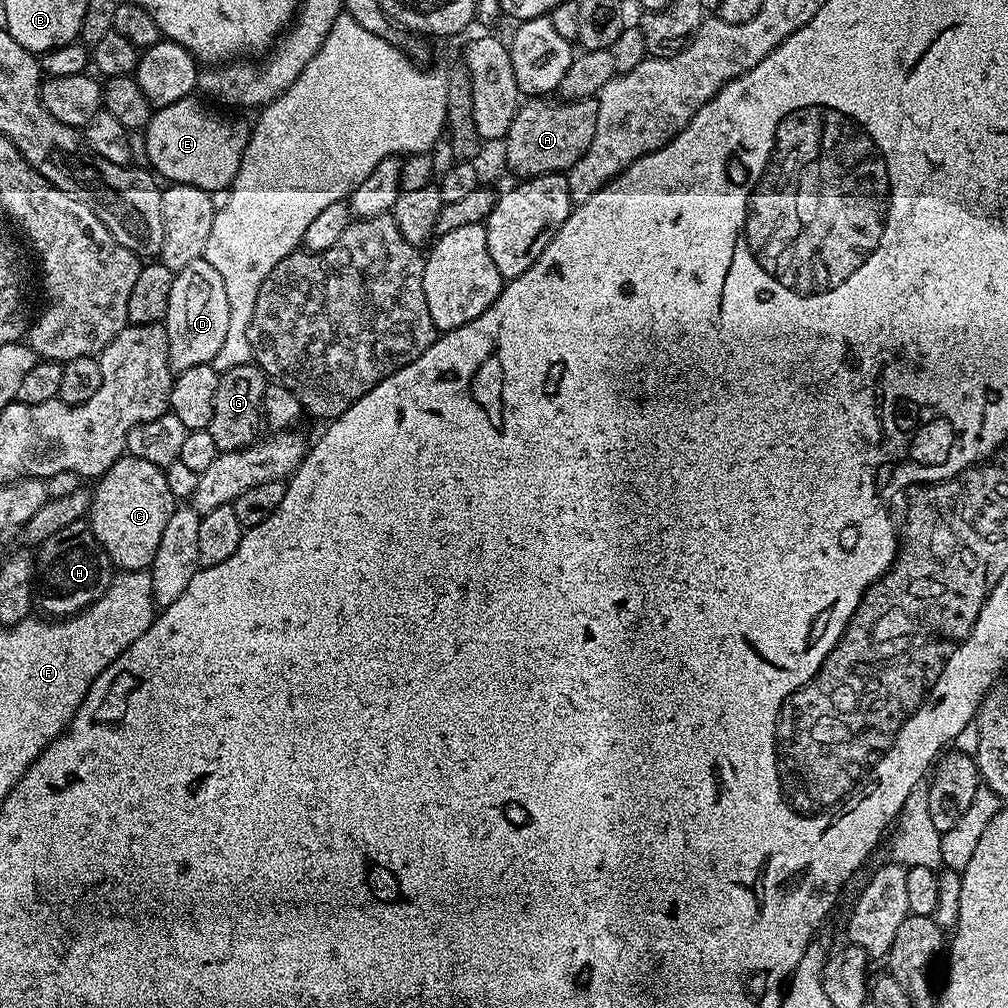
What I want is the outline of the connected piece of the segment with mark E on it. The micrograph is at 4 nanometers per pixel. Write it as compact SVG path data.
M196 99L179 100L153 111L147 128L142 132L148 151L146 160L153 164L155 175L165 176L165 181L198 186L213 194L223 193L231 189L238 174L246 140L243 135L240 137L240 128L234 121L211 112Z

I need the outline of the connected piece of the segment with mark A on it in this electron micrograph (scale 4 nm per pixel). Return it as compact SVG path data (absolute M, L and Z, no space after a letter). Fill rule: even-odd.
M544 98L525 99L504 135L504 160L510 171L517 172L517 177L567 173L574 162L590 150L590 142L594 142L594 130L598 130L598 102L595 98L566 100L556 104L548 102Z

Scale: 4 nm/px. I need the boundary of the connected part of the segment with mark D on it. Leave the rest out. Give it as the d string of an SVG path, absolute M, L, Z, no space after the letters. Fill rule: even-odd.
M201 258L175 273L174 286L170 286L170 306L162 323L168 335L168 367L173 373L212 363L218 350L222 350L222 342L226 342L230 302L226 302L222 274L218 274L210 262Z

